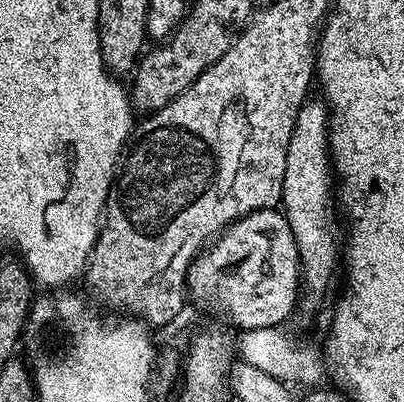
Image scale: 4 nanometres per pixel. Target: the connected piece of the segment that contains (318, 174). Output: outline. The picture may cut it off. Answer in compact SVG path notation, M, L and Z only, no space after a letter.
M306 102L299 108L295 119L294 131L286 151L283 169L282 193L280 204L290 232L297 241L302 288L299 302L293 313L295 321L303 325L311 324L317 317L327 293L329 279L337 261L335 239L329 230L329 177L331 166L329 158L329 113L320 103Z

